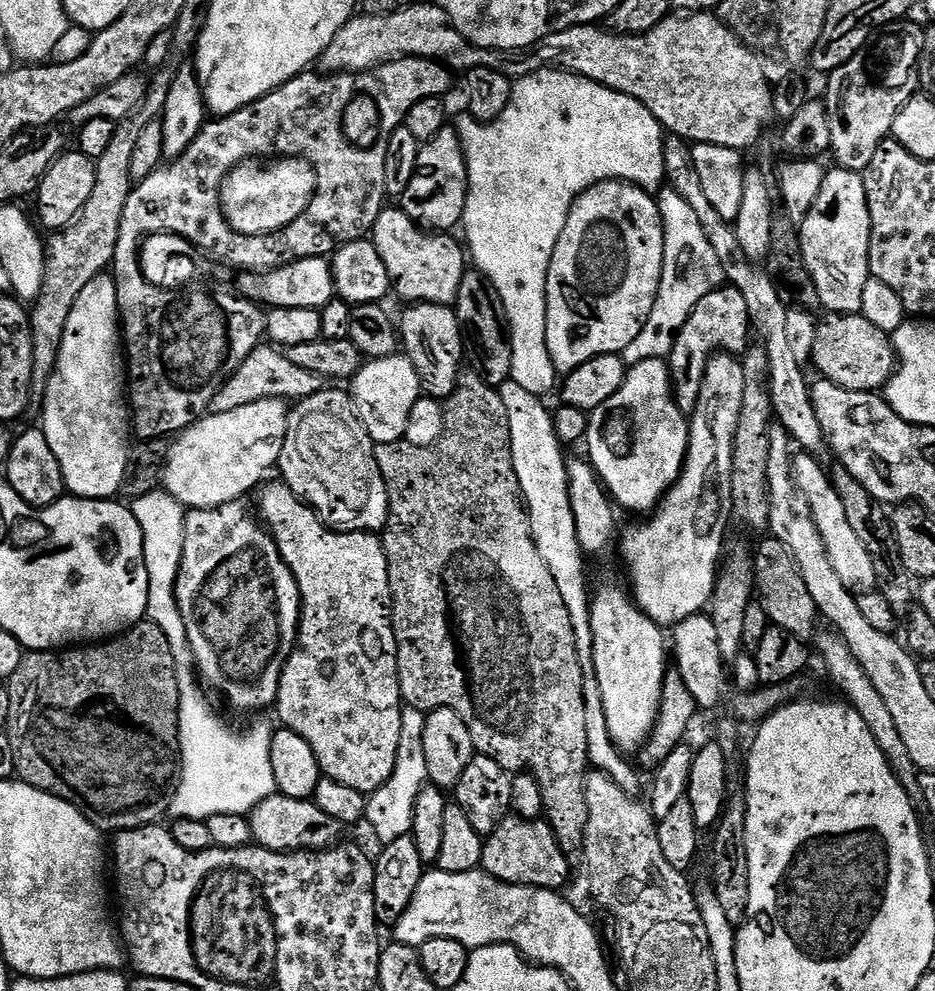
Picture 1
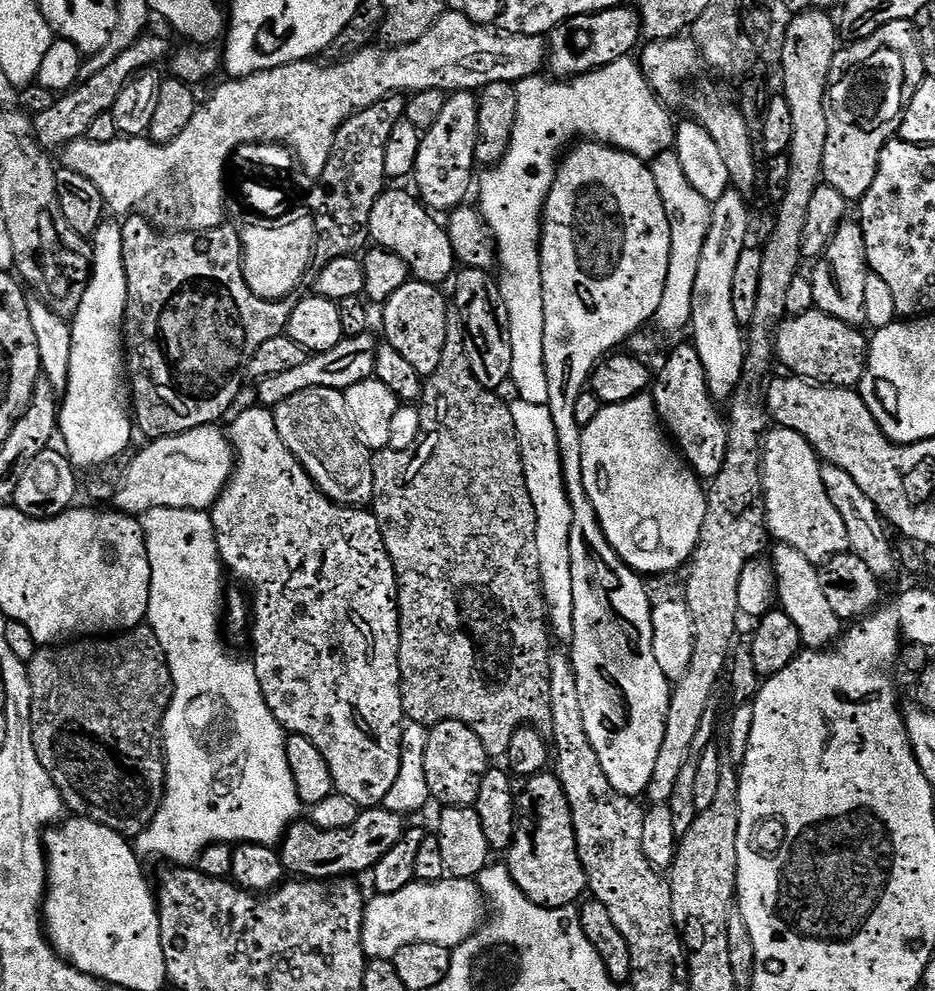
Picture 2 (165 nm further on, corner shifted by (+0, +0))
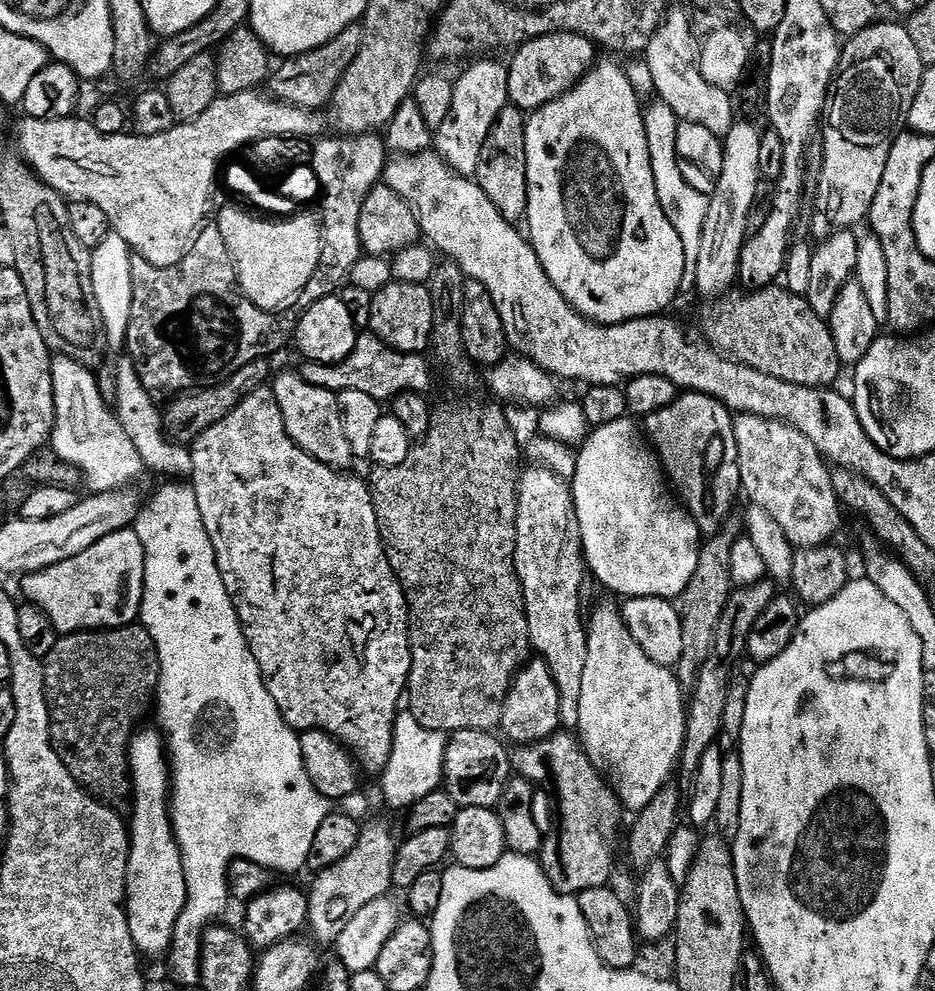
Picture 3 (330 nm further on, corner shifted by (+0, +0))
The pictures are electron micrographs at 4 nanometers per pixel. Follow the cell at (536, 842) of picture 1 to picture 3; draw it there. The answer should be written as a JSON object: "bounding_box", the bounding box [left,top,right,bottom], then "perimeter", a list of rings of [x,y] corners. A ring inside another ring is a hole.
{"bounding_box":[514,730,622,896],"perimeter":[[[561,730],[550,738],[540,740],[536,744],[519,745],[520,757],[515,757],[514,768],[524,779],[533,782],[549,780],[556,791],[556,804],[560,807],[560,821],[556,824],[556,837],[545,839],[544,847],[538,859],[546,878],[552,887],[565,896],[576,896],[591,888],[603,888],[612,876],[612,867],[616,864],[616,852],[612,847],[616,844],[616,831],[620,828],[620,812],[622,805],[616,793],[612,791],[609,781],[601,776],[600,771],[590,762],[590,758],[580,747],[577,737],[571,731]]]}

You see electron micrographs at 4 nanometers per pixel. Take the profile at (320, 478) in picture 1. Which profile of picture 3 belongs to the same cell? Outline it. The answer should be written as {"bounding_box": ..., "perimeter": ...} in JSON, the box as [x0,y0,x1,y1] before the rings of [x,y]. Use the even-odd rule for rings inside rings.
{"bounding_box":[270,371,354,470],"perimeter":[[[299,371],[284,372],[278,376],[271,381],[270,387],[278,398],[278,406],[282,410],[290,438],[294,438],[296,445],[306,450],[306,454],[318,458],[318,462],[337,470],[351,469],[348,467],[354,463],[354,457],[350,442],[346,442],[346,430],[342,430],[339,395],[306,382]]]}

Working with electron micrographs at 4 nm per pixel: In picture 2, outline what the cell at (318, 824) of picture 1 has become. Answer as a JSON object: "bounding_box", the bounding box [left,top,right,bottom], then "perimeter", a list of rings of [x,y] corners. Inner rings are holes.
{"bounding_box":[278,808,406,882],"perimeter":[[[379,808],[363,809],[358,822],[342,830],[322,830],[311,819],[300,818],[289,826],[278,851],[285,869],[293,877],[321,882],[332,882],[337,878],[352,878],[355,872],[371,873],[382,862],[382,857],[401,840],[406,831],[405,817],[394,810]]]}

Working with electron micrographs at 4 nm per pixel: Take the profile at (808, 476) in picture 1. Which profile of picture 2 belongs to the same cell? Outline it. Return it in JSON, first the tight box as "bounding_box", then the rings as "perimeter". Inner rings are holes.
{"bounding_box":[764,427,849,566],"perimeter":[[[773,427],[764,438],[764,515],[773,541],[794,546],[811,564],[820,566],[832,556],[849,551],[846,522],[834,510],[826,486],[822,486],[821,459],[815,448],[789,428]]]}

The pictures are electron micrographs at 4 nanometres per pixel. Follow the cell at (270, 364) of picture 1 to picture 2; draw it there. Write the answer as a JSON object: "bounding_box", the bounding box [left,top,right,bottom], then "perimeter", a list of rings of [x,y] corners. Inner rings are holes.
{"bounding_box":[259,334,378,410],"perimeter":[[[372,334],[343,338],[333,349],[309,355],[308,360],[295,370],[286,370],[283,374],[274,374],[274,378],[259,381],[259,403],[269,410],[275,410],[286,398],[302,394],[302,390],[311,388],[339,388],[358,386],[358,382],[370,380],[376,374],[376,350],[378,340]]]}

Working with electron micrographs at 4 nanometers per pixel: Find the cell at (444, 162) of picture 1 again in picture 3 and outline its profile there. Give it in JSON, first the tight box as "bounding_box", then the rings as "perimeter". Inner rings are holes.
{"bounding_box":[434,59,508,177],"perimeter":[[[477,59],[460,77],[454,80],[454,102],[446,122],[434,132],[434,151],[441,156],[459,176],[475,177],[478,158],[482,158],[482,142],[490,134],[490,126],[502,114],[508,103],[508,69],[496,60]]]}

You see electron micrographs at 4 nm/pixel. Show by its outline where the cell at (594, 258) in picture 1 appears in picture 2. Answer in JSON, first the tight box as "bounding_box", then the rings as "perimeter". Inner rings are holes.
{"bounding_box":[540,143,672,798],"perimeter":[[[577,143],[559,161],[556,181],[544,204],[540,229],[540,265],[542,266],[542,298],[544,299],[544,361],[546,362],[546,382],[550,382],[550,398],[547,405],[554,418],[554,430],[558,434],[562,478],[566,486],[566,494],[570,498],[570,510],[572,511],[570,579],[574,582],[574,634],[570,643],[570,655],[578,682],[578,699],[582,701],[582,722],[586,726],[586,738],[590,738],[590,746],[594,746],[594,754],[598,754],[598,762],[602,762],[602,770],[606,770],[606,778],[610,778],[610,786],[614,786],[614,790],[618,790],[623,796],[640,798],[647,793],[650,786],[650,777],[654,774],[654,762],[658,758],[659,748],[662,747],[662,734],[666,734],[666,710],[670,706],[672,688],[666,674],[662,674],[662,666],[658,666],[658,658],[654,658],[654,626],[652,625],[654,600],[648,597],[648,592],[644,589],[643,582],[645,583],[645,581],[642,579],[641,573],[626,566],[626,562],[622,562],[622,558],[618,558],[618,554],[610,546],[600,525],[598,514],[586,494],[586,482],[582,480],[582,429],[578,426],[578,422],[574,422],[574,406],[578,403],[578,394],[582,394],[589,387],[592,372],[597,364],[605,356],[615,353],[619,349],[616,347],[620,343],[621,347],[625,342],[631,340],[633,334],[641,331],[647,325],[644,324],[647,320],[649,323],[655,317],[658,306],[662,302],[662,290],[666,290],[666,270],[670,266],[670,222],[666,218],[666,210],[662,206],[658,186],[654,186],[654,174],[651,167],[634,154],[624,152],[620,148],[612,148],[608,144]]]}

